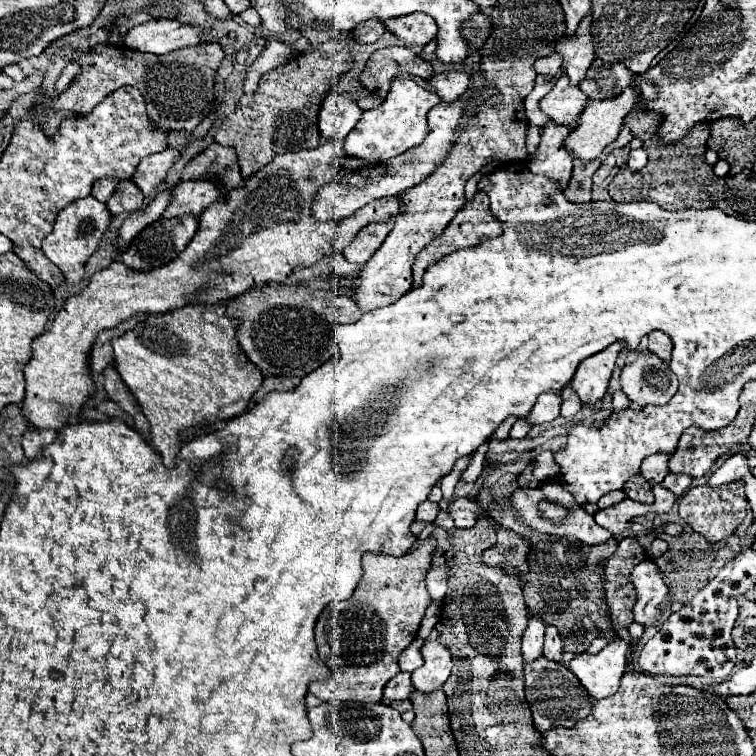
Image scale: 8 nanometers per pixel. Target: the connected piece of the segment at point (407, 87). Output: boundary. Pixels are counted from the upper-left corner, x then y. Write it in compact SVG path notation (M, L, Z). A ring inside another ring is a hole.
M402 77L392 81L392 89L382 105L364 111L352 133L344 141L344 155L365 159L371 163L386 162L422 143L428 135L427 113L438 105L438 95L426 91L416 81Z

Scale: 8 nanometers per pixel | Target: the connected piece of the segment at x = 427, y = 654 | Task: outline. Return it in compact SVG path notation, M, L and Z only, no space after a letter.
M426 641L420 649L424 657L424 665L412 673L414 689L422 693L432 693L442 687L452 671L452 655L438 641Z

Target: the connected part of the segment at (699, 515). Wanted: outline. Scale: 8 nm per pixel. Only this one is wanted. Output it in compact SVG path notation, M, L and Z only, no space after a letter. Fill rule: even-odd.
M734 481L722 487L704 487L704 485L692 487L680 499L680 517L712 545L724 539L726 535L732 535L736 527L742 523L744 515L746 515L746 495L742 481Z

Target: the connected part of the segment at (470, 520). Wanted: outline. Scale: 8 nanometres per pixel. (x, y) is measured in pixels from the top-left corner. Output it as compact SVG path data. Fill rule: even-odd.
M466 497L452 499L448 505L448 513L454 517L456 527L462 527L462 529L468 529L476 523L478 511L480 511L478 503L474 503L472 499L466 499Z

